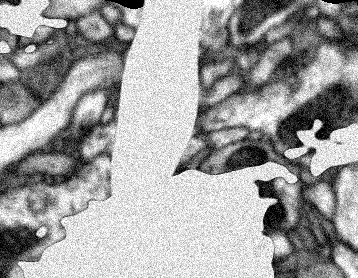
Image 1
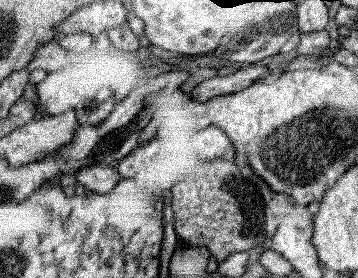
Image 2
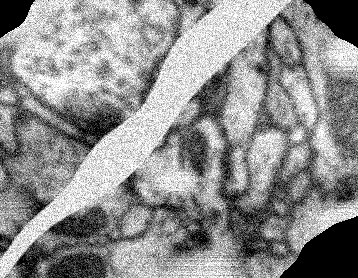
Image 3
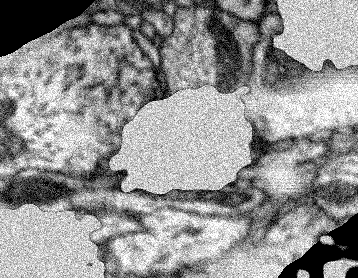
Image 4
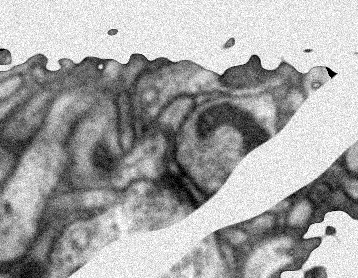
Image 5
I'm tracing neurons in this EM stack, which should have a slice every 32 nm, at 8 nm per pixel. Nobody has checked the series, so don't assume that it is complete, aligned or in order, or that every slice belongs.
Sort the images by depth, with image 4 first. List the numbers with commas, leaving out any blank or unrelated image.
4, 2, 3, 5, 1

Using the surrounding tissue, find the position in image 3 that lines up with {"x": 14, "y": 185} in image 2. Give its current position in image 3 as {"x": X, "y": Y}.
{"x": 190, "y": 18}

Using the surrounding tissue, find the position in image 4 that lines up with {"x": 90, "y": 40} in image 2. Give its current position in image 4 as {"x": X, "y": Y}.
{"x": 203, "y": 277}

